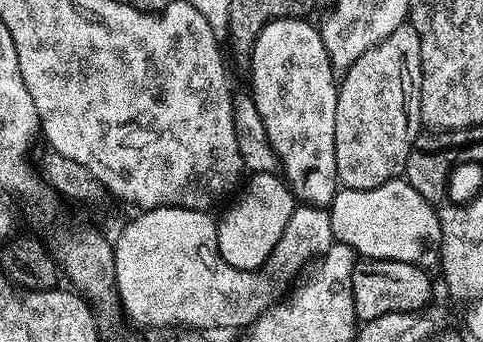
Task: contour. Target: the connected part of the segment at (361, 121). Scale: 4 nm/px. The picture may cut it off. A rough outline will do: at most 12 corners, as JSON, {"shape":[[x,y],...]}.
{"shape":[[404,22],[337,87],[342,187],[402,177],[421,133],[421,38]]}

